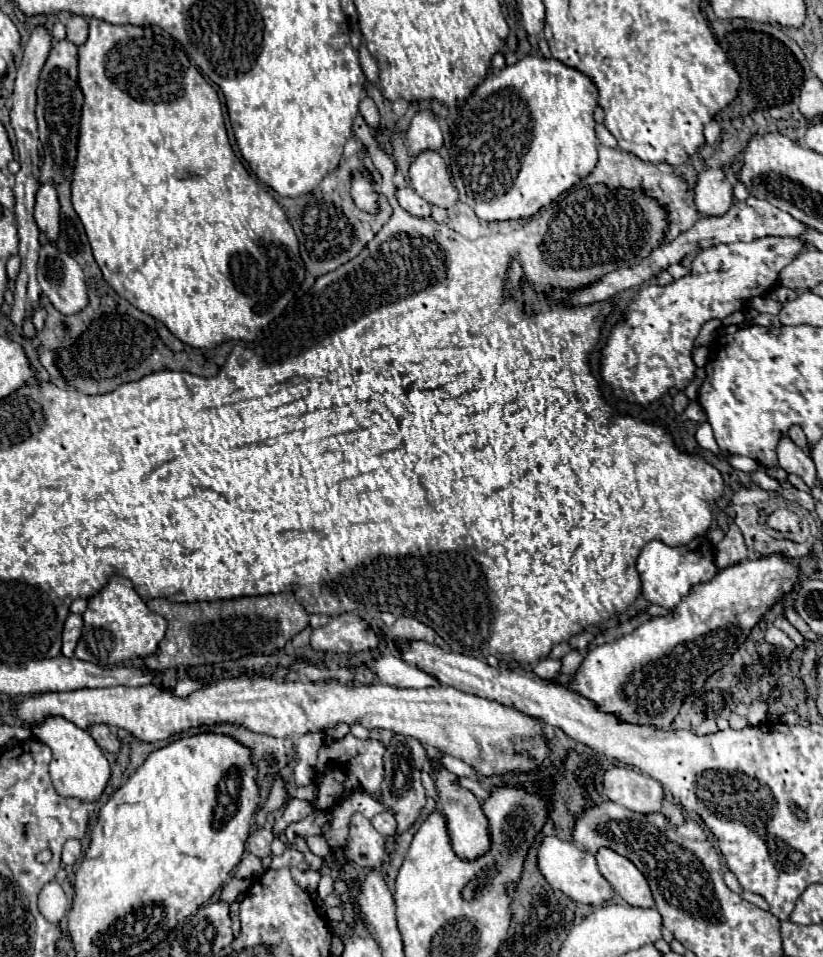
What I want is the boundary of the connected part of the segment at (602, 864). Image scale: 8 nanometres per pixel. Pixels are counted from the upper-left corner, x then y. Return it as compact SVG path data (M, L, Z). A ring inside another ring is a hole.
M611 849L597 851L597 865L601 875L611 883L613 891L633 907L655 907L651 889L643 873L625 857Z

